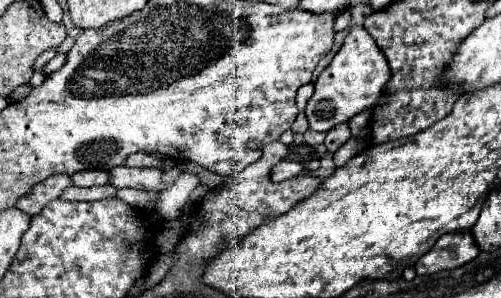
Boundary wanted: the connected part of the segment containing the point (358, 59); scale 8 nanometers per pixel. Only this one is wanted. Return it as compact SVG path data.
M352 26L342 48L336 52L332 62L322 70L314 84L314 94L304 110L310 128L316 132L328 132L336 124L348 122L356 114L368 110L380 98L388 78L390 66L384 54L376 48L374 38L362 26Z

